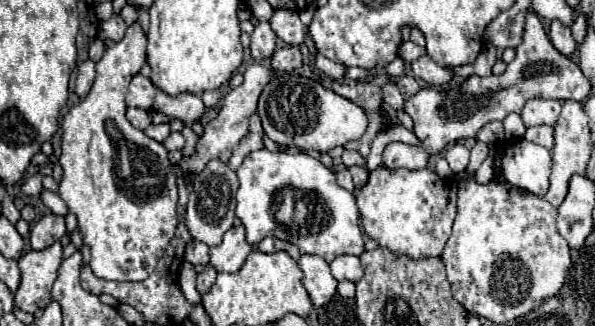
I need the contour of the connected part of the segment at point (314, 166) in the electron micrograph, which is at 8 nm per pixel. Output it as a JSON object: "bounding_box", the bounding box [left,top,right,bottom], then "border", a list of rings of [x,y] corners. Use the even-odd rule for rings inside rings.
{"bounding_box":[235,148,363,262],"border":[[[261,148],[245,156],[243,164],[237,168],[237,178],[241,184],[235,196],[237,198],[237,218],[243,222],[247,230],[249,244],[257,244],[265,236],[277,236],[281,240],[295,244],[301,250],[301,254],[317,254],[325,258],[327,262],[331,262],[333,258],[341,254],[355,254],[355,256],[363,254],[363,234],[359,228],[359,212],[357,212],[355,196],[353,192],[337,186],[335,174],[327,170],[317,158],[311,158],[305,152],[287,154],[287,152],[269,152],[267,148]],[[287,186],[293,190],[293,208],[287,218],[281,218],[277,212],[281,204],[275,208],[273,200],[275,200],[275,194]]]}

